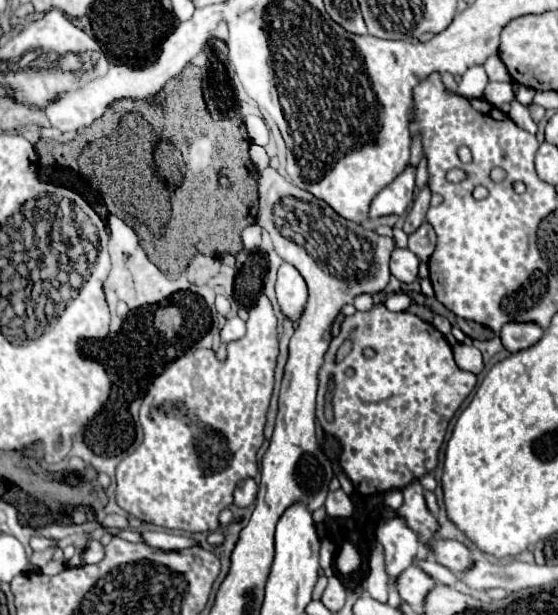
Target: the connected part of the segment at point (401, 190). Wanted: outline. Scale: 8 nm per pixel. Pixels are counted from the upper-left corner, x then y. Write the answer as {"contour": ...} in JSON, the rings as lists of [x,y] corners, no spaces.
{"contour":[[[407,166],[397,180],[387,184],[371,202],[369,216],[379,218],[387,214],[403,214],[409,204],[413,202],[413,192],[415,192],[415,168]]]}

